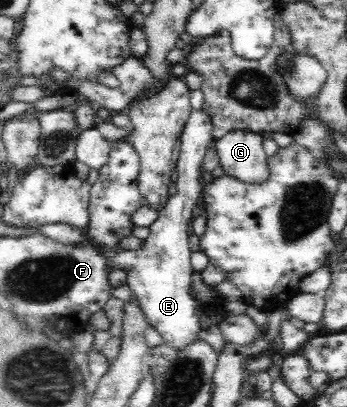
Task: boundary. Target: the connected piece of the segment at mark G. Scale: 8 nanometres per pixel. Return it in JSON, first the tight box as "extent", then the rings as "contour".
{"extent":[214,131,269,184],"contour":[[[231,131],[214,142],[225,174],[250,184],[268,180],[269,159],[262,147],[264,136],[261,133]]]}

